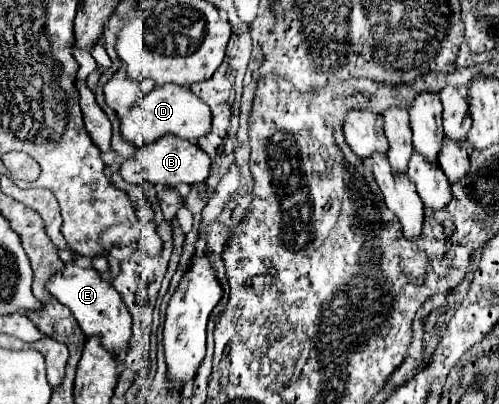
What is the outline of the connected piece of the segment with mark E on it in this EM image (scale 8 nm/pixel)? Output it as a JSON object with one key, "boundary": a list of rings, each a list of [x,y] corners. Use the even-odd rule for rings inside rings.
{"boundary":[[[74,262],[66,264],[64,270],[60,270],[56,276],[52,276],[52,280],[48,280],[46,288],[60,304],[70,308],[70,312],[74,314],[74,318],[86,338],[98,336],[104,350],[108,350],[116,356],[122,356],[130,350],[132,314],[128,312],[124,300],[114,290],[114,286],[108,280],[104,280],[96,270],[80,268]]]}

